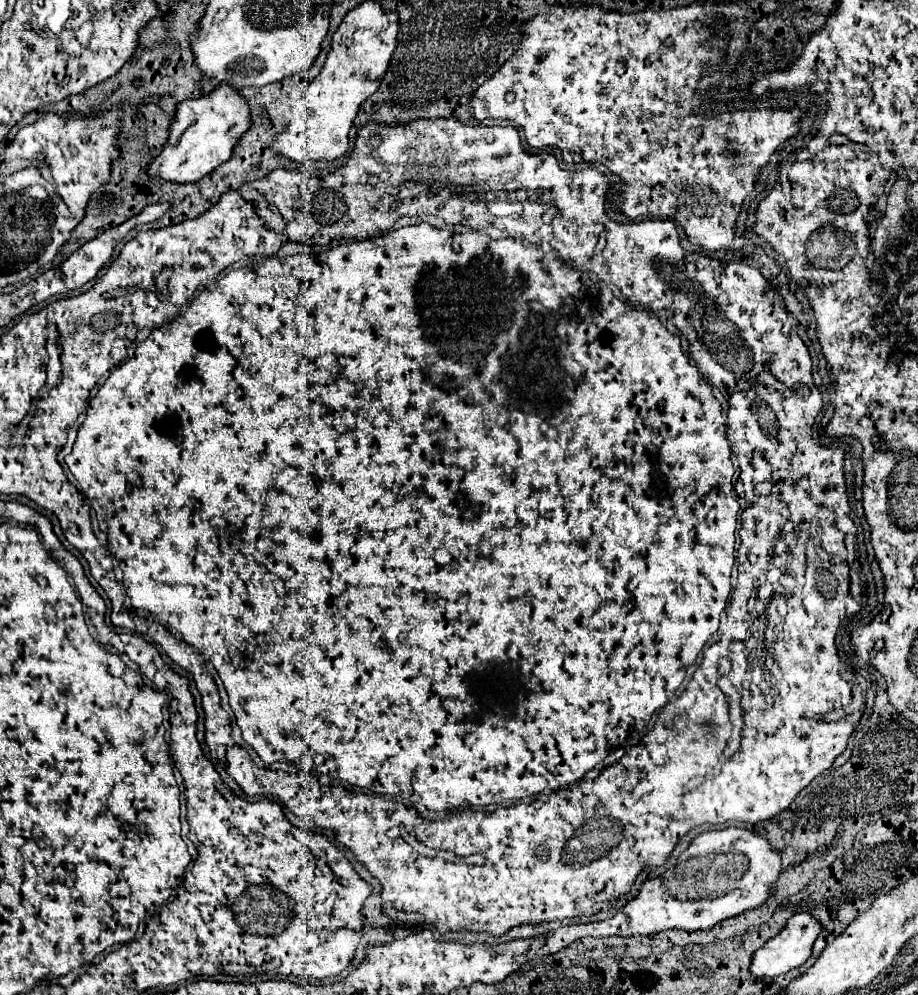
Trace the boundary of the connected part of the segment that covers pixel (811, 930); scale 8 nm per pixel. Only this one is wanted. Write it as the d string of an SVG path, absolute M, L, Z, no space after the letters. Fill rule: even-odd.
M806 911L792 915L788 925L776 937L772 937L762 949L758 949L754 953L750 971L756 977L776 977L776 975L784 975L784 973L792 971L792 969L798 969L812 955L812 945L814 945L818 933L820 933L820 921L816 921L816 917L810 917L810 913L806 913Z

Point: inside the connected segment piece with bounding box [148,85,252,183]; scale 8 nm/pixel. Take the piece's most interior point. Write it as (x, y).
(206, 130)

